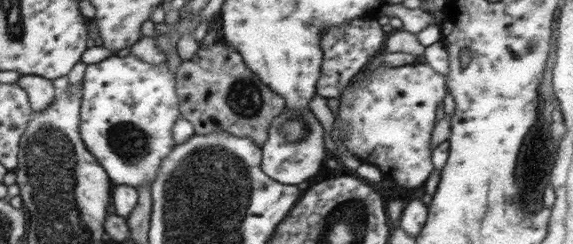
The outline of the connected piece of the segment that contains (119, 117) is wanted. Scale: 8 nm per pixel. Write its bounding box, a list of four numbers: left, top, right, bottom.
[78,54,182,189]

